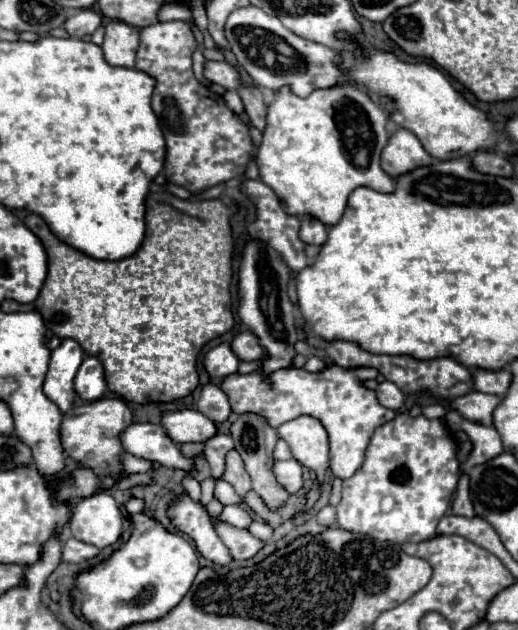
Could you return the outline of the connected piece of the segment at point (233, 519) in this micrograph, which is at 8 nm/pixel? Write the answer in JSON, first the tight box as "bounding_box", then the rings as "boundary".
{"bounding_box":[210,506,252,528],"boundary":[[[226,506],[218,516],[210,516],[210,522],[212,522],[214,526],[226,522],[226,524],[236,526],[236,528],[246,528],[246,526],[252,522],[252,518],[250,518],[250,514],[248,514],[244,508],[240,508],[240,506]]]}

